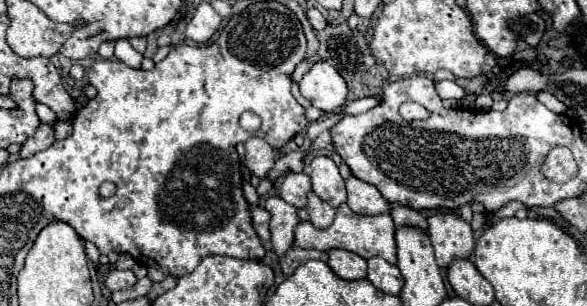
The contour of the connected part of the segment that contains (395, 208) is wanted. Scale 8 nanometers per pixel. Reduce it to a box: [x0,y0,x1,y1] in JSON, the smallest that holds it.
[389,202,427,230]

